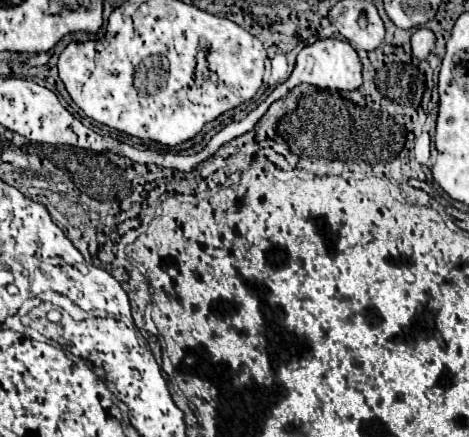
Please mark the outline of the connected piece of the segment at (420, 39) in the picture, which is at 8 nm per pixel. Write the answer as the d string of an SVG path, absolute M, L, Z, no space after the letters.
M416 29L416 33L412 35L412 53L416 59L426 59L430 55L430 51L434 49L434 33L430 29Z

